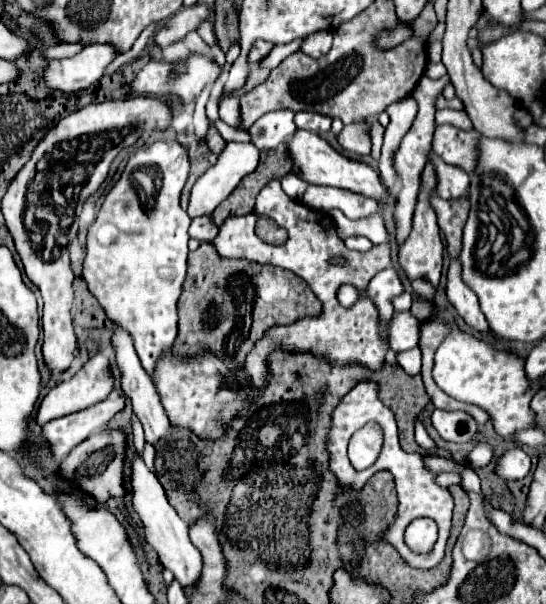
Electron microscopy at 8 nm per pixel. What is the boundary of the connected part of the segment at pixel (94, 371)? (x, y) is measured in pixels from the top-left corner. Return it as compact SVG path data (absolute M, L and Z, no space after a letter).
M96 354L68 382L64 380L62 384L54 386L44 396L44 400L40 404L40 410L38 410L38 416L36 416L36 422L46 424L46 422L50 422L54 418L60 418L60 416L72 414L72 412L80 412L80 410L84 410L88 406L94 406L96 402L106 400L112 390L114 390L114 378L112 378L112 372L110 372L110 362L108 362L106 356Z

